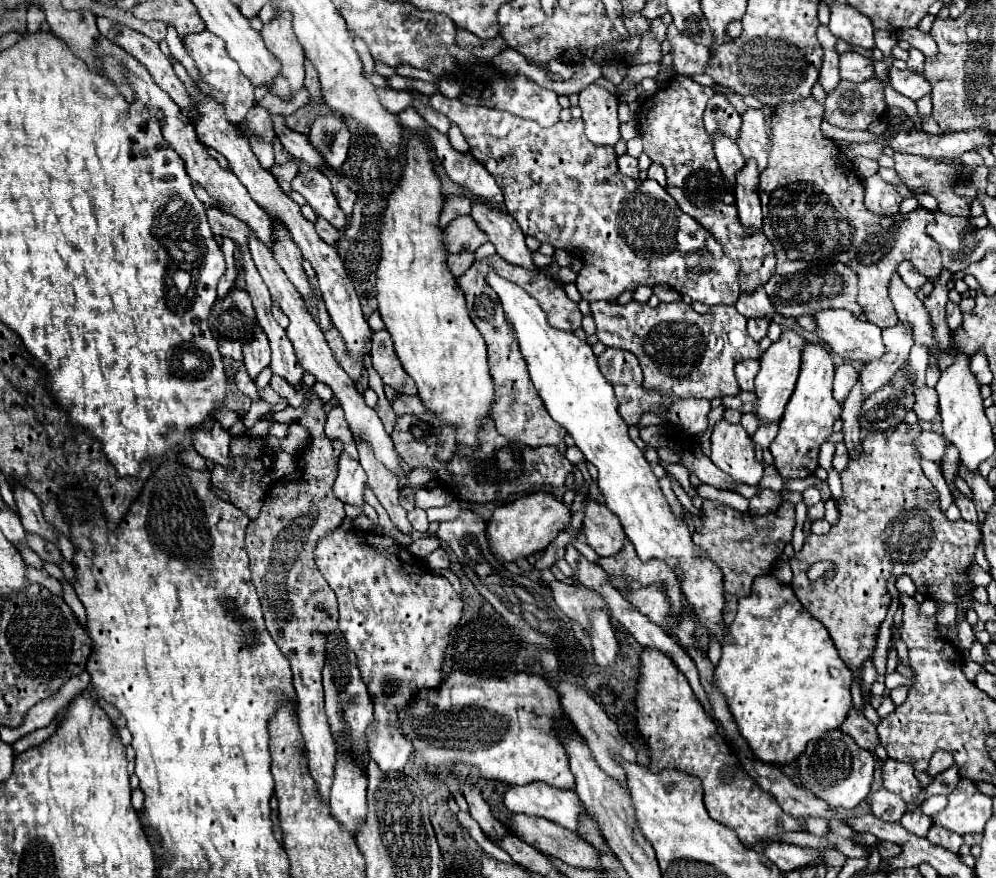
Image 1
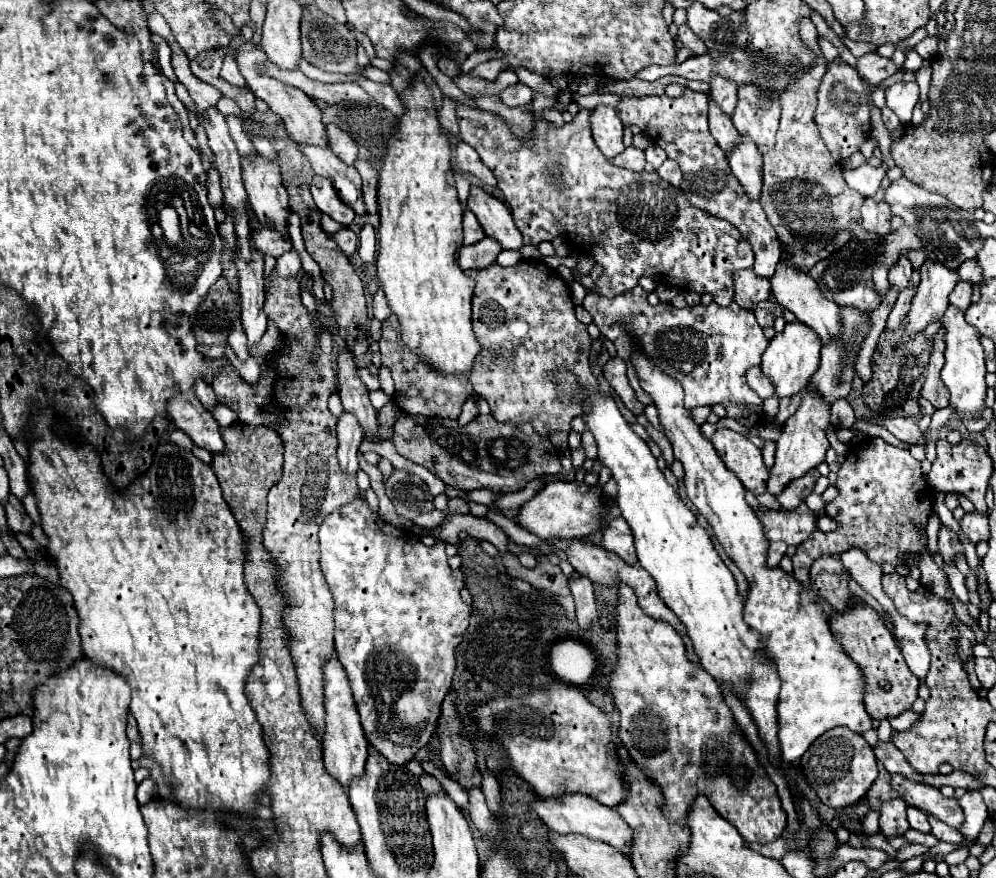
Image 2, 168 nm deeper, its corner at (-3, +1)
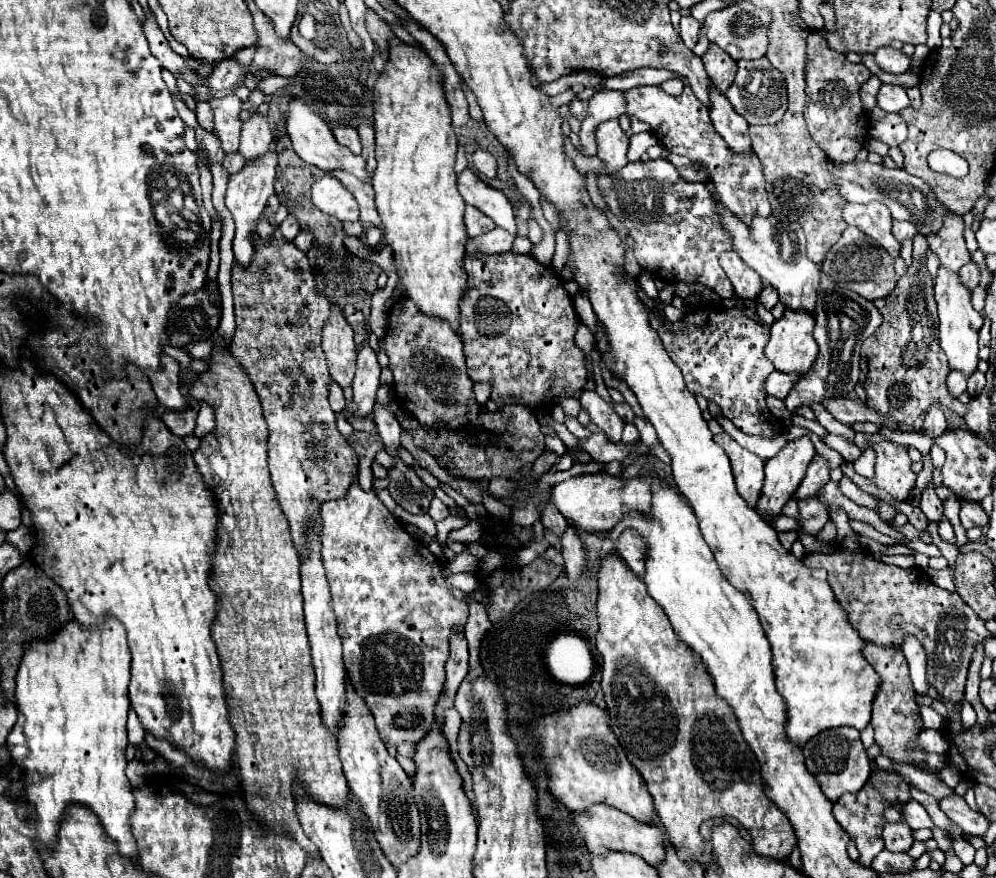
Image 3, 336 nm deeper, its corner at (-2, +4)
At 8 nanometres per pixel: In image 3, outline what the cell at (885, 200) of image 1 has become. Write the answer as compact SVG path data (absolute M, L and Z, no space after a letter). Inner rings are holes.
M871 201L867 205L857 205L857 203L847 203L843 209L843 219L847 225L859 227L865 235L873 237L879 245L883 245L893 259L899 255L899 241L895 241L891 233L891 213L889 209L879 203Z

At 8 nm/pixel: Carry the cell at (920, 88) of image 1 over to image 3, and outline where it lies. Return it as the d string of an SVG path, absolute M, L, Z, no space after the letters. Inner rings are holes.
M881 85L877 91L877 107L885 113L899 113L901 109L909 107L909 97L899 85Z

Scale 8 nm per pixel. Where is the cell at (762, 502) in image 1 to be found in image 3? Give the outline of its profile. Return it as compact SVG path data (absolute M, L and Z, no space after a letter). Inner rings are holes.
M815 455L813 461L809 463L809 469L807 469L807 475L803 479L803 483L799 485L797 493L795 493L795 499L807 499L807 497L813 497L825 483L829 483L829 463L823 455Z

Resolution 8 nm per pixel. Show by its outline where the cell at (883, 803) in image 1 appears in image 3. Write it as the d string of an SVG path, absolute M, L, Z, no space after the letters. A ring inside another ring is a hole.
M901 821L901 823L887 823L883 829L883 841L885 849L891 853L907 853L913 845L913 831L911 827Z

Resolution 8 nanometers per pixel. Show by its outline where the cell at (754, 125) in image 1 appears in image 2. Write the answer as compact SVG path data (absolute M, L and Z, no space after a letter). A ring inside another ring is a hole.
M750 84L738 88L738 106L732 114L732 122L742 136L754 140L762 154L774 146L778 118L780 102L776 92Z

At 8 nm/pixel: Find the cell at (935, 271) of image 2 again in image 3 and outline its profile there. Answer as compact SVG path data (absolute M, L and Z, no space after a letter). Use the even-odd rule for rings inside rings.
M949 213L945 215L943 227L937 233L927 235L927 243L931 251L935 251L941 265L951 271L959 271L965 263L971 261L971 255L965 247L963 231L965 231L963 215Z

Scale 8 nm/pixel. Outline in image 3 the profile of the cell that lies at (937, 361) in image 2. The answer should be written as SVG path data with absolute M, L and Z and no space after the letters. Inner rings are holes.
M927 413L923 419L923 435L935 439L939 435L943 435L947 429L947 421L943 413Z

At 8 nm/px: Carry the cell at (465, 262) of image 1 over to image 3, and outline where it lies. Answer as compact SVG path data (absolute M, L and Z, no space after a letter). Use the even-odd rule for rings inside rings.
M501 227L481 235L481 237L475 237L475 239L469 239L467 243L467 251L473 253L473 251L481 251L481 253L505 253L511 249L513 245L513 239L515 235L507 235L507 231L503 231Z

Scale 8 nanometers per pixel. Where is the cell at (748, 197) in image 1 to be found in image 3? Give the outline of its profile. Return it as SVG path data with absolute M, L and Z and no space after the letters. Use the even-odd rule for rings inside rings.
M711 83L709 117L715 131L727 141L727 145L735 153L753 153L749 139L749 123L739 113L735 113L735 109L731 107L731 103L727 103L727 97L721 91L715 91L713 83Z

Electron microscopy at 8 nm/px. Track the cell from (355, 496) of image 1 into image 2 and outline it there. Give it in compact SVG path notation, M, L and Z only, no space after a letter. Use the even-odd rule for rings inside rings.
M344 412L338 420L336 432L338 432L338 454L336 456L338 456L340 468L344 470L344 474L354 476L360 470L358 446L364 438L362 428L360 428L360 424L356 422L356 418L352 414Z

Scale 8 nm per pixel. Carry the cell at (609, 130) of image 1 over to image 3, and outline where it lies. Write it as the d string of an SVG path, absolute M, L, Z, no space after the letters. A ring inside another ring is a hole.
M611 119L607 123L601 123L597 129L597 157L603 161L607 175L617 173L621 167L625 167L627 161L627 147L629 137L619 127L617 119Z

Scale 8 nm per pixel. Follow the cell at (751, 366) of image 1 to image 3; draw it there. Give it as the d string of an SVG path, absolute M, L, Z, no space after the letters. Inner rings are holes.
M773 371L767 377L765 387L767 387L767 393L769 395L775 395L779 399L785 399L799 379L801 379L801 375L783 375L781 371Z

